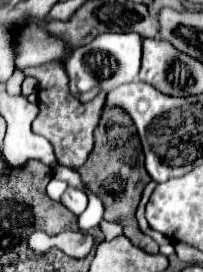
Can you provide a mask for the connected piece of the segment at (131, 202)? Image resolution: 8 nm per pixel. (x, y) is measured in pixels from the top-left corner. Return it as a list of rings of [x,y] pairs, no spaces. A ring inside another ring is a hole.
[[[119,107],[105,109],[99,119],[99,125],[95,127],[93,137],[95,137],[95,145],[93,145],[93,151],[91,151],[87,163],[77,167],[75,171],[81,175],[83,185],[101,199],[101,203],[105,207],[103,219],[119,223],[123,227],[123,233],[143,251],[157,253],[159,251],[157,243],[153,239],[149,239],[147,235],[143,235],[137,227],[137,221],[135,221],[135,209],[139,205],[143,187],[151,181],[151,177],[143,167],[145,157],[143,157],[139,135],[137,135],[133,121]]]

